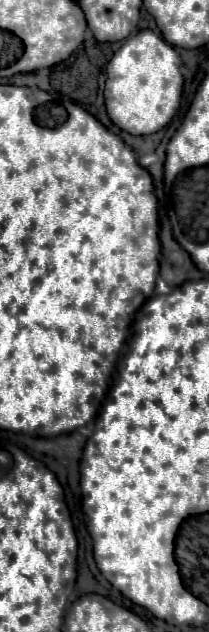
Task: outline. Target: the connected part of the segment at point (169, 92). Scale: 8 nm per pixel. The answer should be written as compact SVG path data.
M140 30L138 34L126 38L106 68L108 80L106 80L106 88L104 88L104 98L106 98L106 110L108 110L110 120L118 128L122 128L130 134L154 134L160 128L164 128L174 118L174 114L180 106L180 96L182 96L182 86L184 86L180 64L182 64L182 60L178 56L178 52L154 30Z

